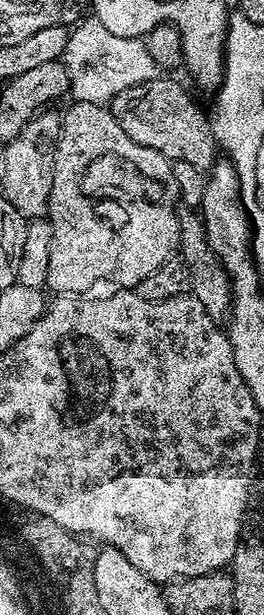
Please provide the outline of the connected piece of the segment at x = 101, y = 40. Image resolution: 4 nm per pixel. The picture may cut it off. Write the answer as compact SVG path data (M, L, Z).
M94 16L82 19L67 37L66 50L61 57L66 73L69 74L70 97L76 102L93 102L105 104L129 87L141 85L158 77L159 69L149 56L146 43L138 37L118 37L104 29L104 24Z

